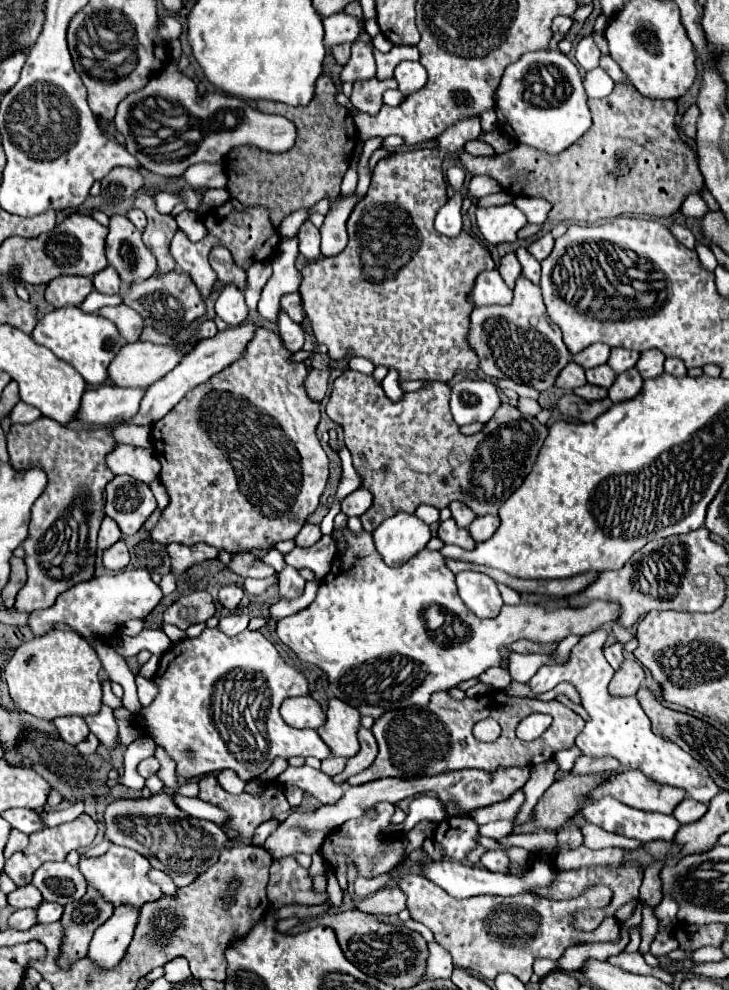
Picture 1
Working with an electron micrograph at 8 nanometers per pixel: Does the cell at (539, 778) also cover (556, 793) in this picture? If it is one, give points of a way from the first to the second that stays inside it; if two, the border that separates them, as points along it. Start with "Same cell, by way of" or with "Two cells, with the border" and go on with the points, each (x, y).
Two cells, with the border (516, 824), (522, 824), (529, 820), (536, 803), (546, 792), (546, 789), (555, 781)

